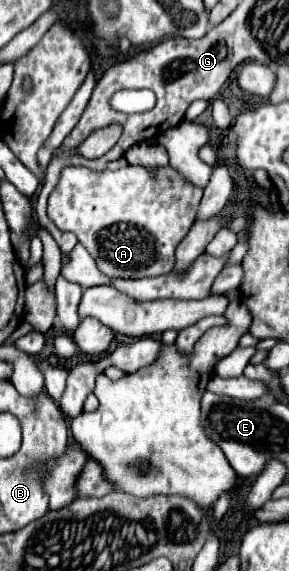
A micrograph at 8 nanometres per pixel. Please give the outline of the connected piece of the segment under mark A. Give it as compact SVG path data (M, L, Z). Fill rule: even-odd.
M65 166L59 184L49 194L47 216L63 232L73 232L77 240L97 262L99 270L109 278L153 278L169 274L175 262L175 248L185 238L195 222L195 214L201 202L203 190L173 170L171 166L155 172L143 170L143 166L127 166L121 170L95 172L85 166Z

